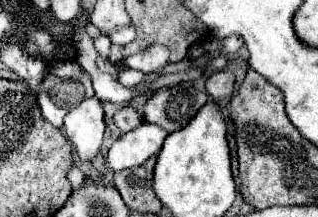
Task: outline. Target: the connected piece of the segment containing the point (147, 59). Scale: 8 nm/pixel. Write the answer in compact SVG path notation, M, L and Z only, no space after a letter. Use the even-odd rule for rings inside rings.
M150 45L150 47L126 57L124 61L130 69L142 71L142 73L154 73L168 65L168 55L170 55L170 51L164 45Z

